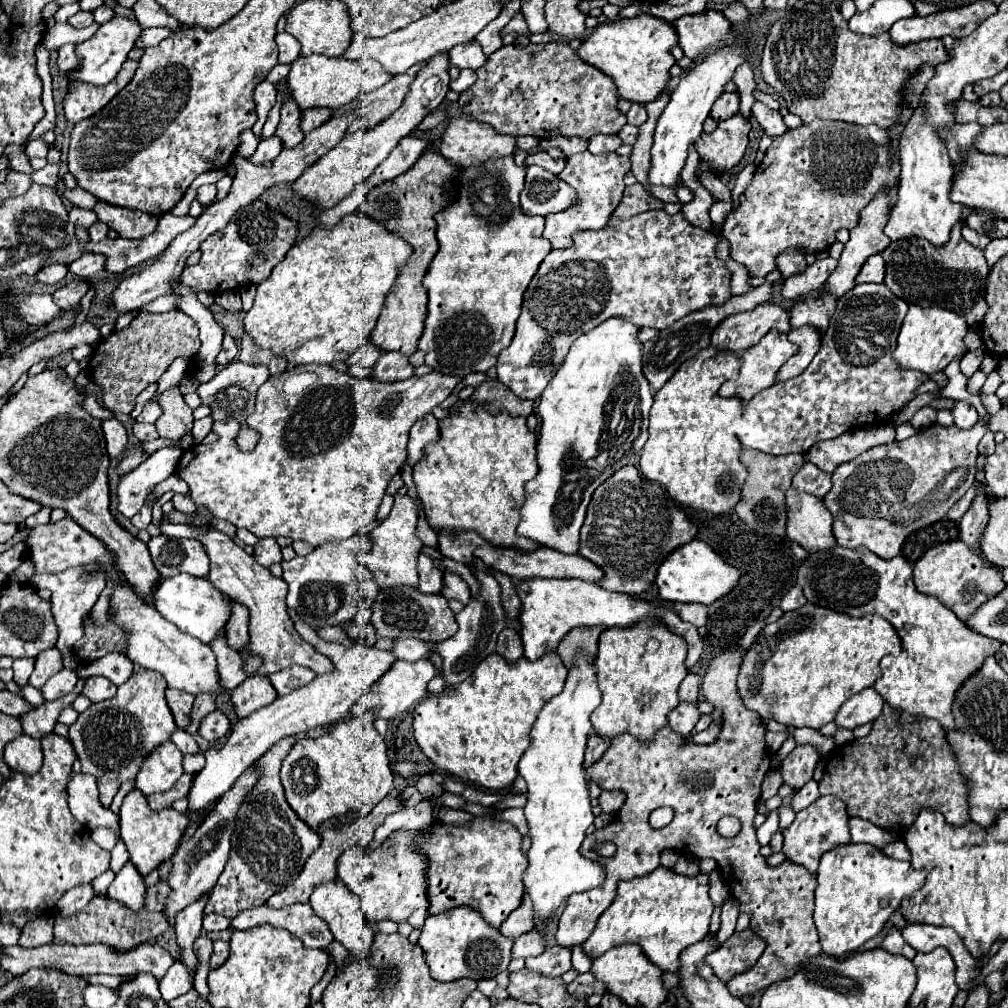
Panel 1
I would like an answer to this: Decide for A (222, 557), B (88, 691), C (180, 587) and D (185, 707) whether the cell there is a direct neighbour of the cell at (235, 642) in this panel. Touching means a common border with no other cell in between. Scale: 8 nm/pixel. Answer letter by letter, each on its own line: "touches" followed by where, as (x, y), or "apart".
A: touches (249, 615)
B: apart
C: touches (229, 615)
D: apart

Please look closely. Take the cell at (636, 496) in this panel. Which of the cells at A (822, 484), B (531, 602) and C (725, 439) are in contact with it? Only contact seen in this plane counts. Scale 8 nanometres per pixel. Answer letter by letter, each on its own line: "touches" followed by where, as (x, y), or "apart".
A: apart
B: touches (617, 591)
C: touches (663, 486)

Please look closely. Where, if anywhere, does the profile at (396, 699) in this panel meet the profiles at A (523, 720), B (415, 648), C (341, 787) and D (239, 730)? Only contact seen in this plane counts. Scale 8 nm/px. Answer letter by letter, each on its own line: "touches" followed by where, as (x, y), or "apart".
A: touches (419, 701)
B: touches (412, 661)
C: touches (365, 712)
D: touches (369, 687)

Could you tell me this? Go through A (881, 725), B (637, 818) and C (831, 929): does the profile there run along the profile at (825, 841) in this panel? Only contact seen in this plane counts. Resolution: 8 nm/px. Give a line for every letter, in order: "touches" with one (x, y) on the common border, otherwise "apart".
A: touches (839, 800)
B: touches (802, 865)
C: touches (828, 850)

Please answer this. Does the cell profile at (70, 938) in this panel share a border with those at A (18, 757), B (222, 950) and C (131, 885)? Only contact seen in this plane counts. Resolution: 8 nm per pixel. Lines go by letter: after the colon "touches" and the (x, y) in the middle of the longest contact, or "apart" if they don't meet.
A: apart
B: apart
C: touches (129, 906)

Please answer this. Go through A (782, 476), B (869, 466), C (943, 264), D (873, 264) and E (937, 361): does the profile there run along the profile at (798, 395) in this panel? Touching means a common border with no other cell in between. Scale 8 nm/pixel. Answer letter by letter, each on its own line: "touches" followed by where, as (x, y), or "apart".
A: touches (772, 454)
B: apart
C: touches (895, 294)
D: touches (870, 282)
E: touches (895, 347)

